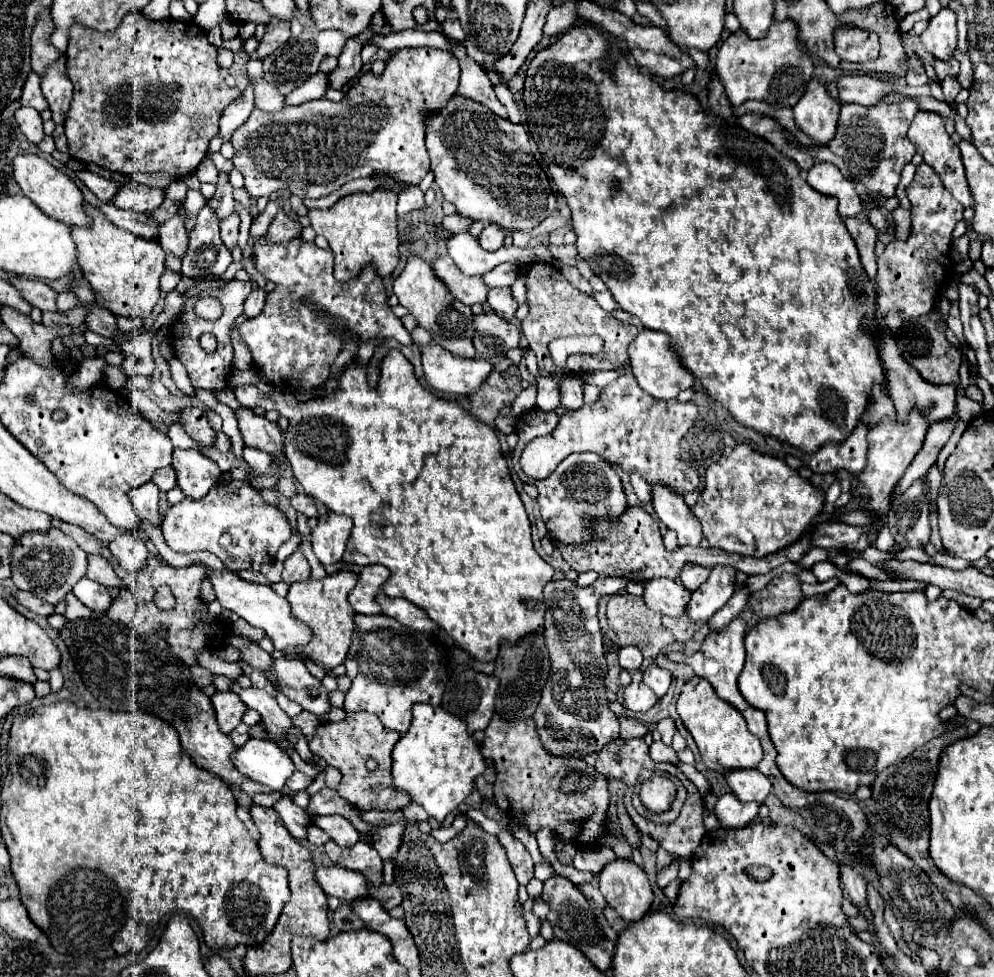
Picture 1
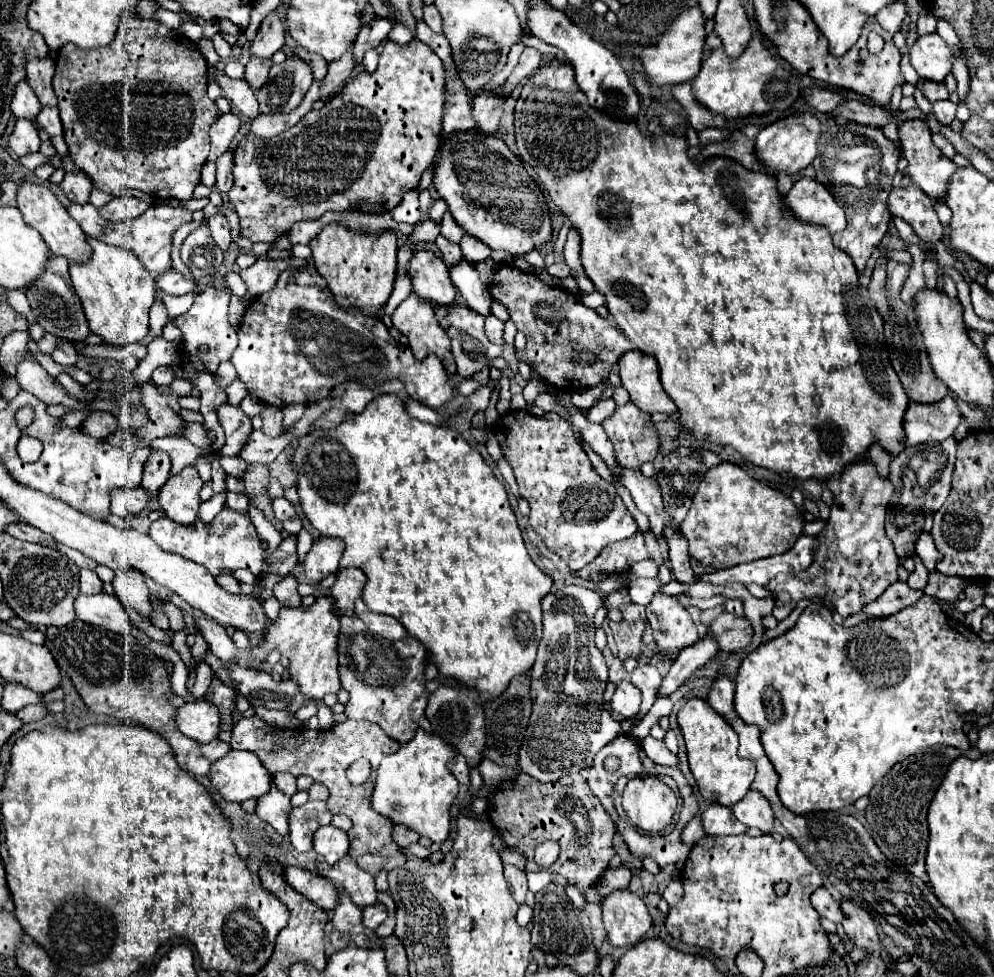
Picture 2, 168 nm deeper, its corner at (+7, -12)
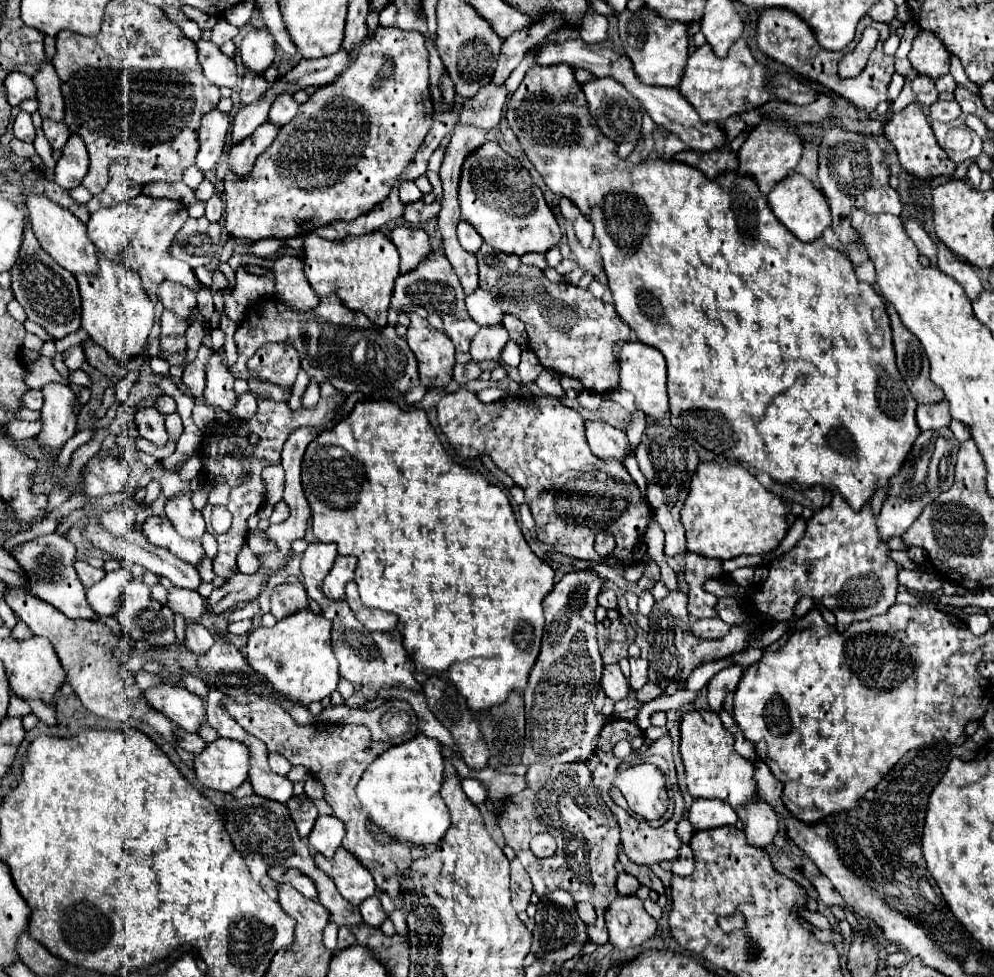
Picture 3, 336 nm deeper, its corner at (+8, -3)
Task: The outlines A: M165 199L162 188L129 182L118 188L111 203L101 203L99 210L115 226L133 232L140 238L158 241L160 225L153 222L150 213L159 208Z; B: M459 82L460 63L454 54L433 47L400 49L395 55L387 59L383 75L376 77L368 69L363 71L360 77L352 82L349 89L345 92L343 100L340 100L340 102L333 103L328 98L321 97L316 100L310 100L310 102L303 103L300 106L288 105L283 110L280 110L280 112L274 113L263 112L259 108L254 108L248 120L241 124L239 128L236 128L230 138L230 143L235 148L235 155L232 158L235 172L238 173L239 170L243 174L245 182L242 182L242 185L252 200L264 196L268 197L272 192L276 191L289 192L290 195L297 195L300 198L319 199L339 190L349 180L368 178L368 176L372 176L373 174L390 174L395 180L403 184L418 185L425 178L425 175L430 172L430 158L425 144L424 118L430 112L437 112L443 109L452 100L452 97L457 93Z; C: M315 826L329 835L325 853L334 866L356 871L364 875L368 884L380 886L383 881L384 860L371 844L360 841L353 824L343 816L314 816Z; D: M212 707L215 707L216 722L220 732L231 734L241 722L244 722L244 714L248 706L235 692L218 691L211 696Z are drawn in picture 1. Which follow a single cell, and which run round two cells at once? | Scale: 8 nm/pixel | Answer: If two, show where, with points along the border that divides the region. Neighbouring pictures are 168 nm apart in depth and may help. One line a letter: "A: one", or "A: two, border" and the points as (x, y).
A: two, border (111, 203), (122, 209), (149, 213)
B: one
C: two, border (330, 839), (343, 847), (359, 841)
D: one

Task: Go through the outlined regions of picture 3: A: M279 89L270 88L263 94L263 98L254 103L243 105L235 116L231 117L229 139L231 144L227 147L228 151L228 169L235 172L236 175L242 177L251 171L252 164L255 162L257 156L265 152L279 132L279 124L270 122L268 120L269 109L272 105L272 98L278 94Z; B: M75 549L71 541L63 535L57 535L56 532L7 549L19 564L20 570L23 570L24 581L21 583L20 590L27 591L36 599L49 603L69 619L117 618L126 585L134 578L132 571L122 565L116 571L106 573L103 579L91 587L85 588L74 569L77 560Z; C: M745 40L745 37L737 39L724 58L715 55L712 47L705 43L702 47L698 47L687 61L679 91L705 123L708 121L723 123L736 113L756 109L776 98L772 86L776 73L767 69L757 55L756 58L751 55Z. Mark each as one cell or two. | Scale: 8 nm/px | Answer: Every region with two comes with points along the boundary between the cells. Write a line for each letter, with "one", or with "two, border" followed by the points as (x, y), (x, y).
A: two, border (268, 120), (259, 124), (245, 138), (230, 146)
B: two, border (86, 588), (86, 603), (98, 617)
C: one

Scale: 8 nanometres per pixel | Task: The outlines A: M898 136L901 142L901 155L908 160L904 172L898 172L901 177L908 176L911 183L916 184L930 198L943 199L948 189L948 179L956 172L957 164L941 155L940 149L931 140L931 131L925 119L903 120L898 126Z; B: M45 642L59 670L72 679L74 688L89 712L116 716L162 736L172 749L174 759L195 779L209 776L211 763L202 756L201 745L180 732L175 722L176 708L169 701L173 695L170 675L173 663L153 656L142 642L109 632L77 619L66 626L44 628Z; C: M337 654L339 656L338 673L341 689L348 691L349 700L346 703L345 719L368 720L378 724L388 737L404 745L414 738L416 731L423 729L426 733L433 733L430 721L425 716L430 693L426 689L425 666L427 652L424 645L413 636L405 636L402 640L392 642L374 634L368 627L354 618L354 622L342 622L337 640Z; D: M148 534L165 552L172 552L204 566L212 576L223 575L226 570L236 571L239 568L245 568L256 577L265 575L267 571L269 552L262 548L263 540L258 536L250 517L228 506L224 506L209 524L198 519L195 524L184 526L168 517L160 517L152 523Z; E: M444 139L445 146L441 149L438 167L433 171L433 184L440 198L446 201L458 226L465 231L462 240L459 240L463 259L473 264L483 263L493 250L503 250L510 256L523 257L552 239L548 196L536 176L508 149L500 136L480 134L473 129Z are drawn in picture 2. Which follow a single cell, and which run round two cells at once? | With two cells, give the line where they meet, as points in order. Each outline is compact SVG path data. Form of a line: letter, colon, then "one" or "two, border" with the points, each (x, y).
A: one
B: one
C: one
D: one
E: two, border (465, 233), (473, 235), (492, 250)

